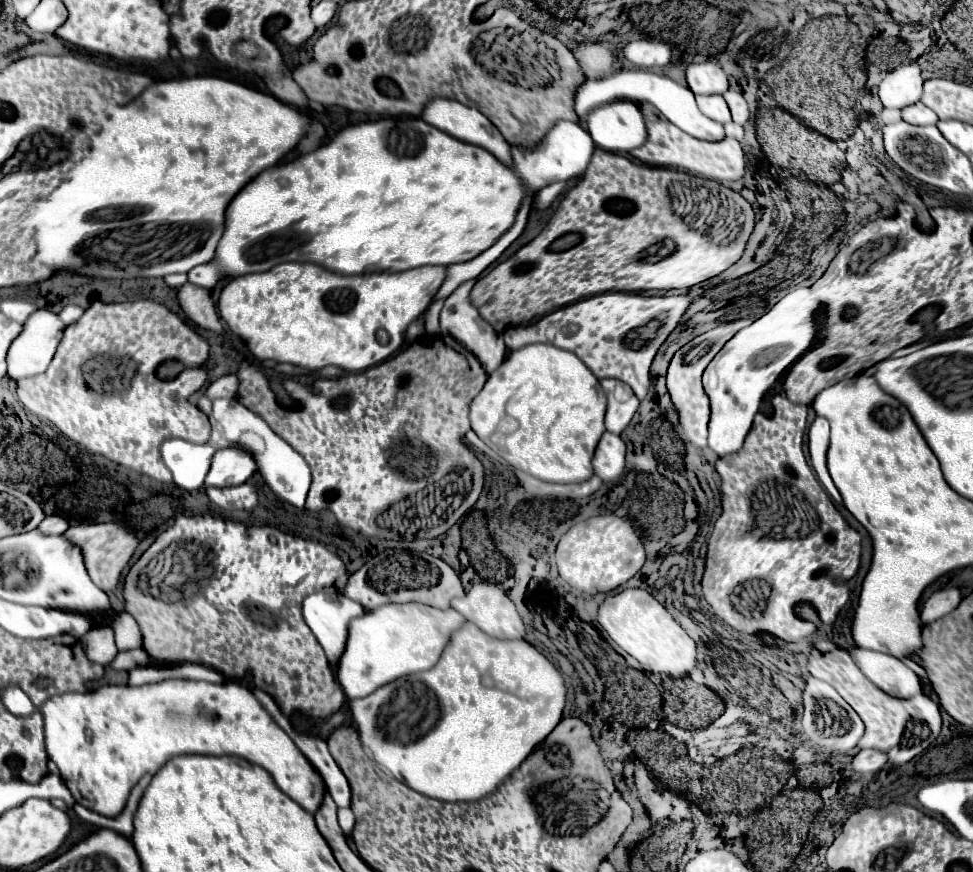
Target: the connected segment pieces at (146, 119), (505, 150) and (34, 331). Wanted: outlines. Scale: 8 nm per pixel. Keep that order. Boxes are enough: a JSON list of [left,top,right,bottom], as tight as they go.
[[35,78,309,280],[421,98,513,168],[7,308,65,380]]

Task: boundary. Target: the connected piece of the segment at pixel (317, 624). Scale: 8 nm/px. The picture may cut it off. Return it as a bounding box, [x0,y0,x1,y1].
[303,592,363,666]

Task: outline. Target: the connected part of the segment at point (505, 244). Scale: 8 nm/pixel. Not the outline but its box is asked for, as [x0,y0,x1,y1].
[433,192,533,300]

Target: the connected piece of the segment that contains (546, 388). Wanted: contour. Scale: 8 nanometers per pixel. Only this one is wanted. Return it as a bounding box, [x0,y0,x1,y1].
[471,344,605,482]

